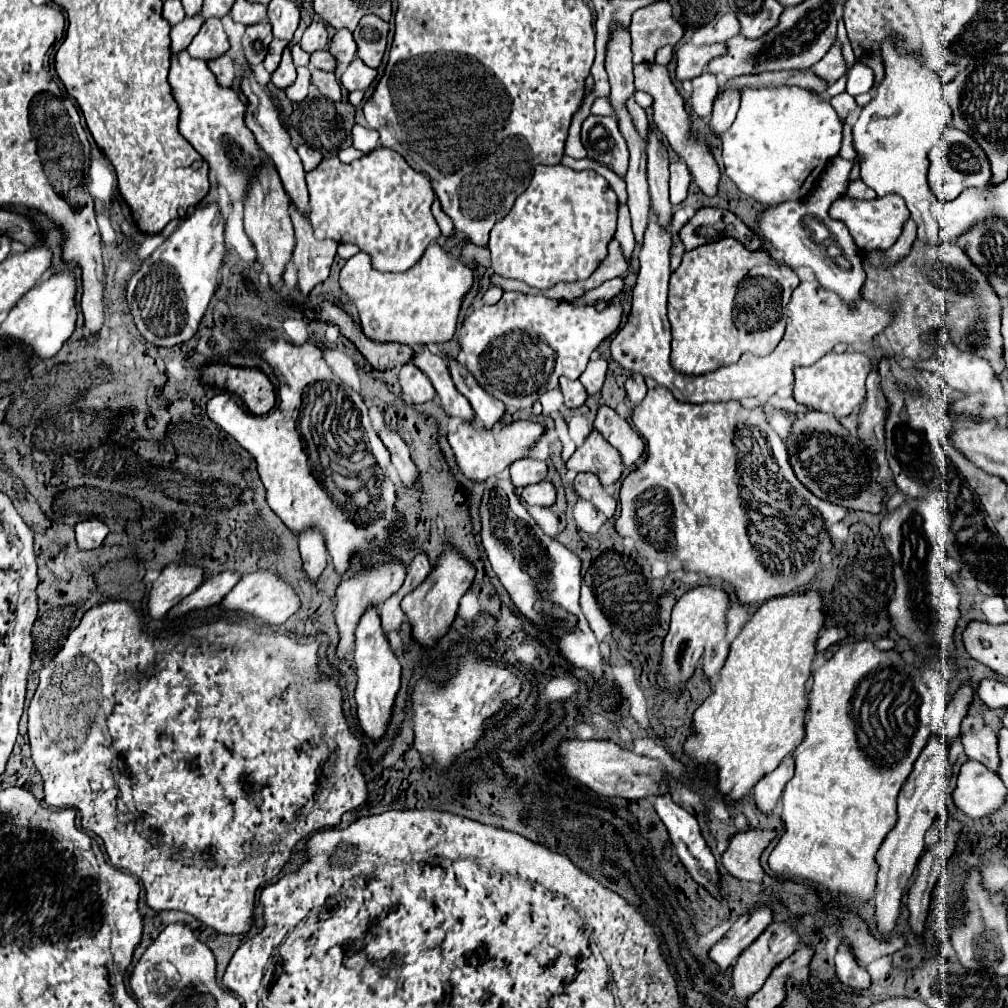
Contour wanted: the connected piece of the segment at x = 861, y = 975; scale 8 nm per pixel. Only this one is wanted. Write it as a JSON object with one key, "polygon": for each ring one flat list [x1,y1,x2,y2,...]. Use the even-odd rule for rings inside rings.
{"polygon":[[846,945,838,947,836,975,844,985,848,985,856,991,864,991,870,987,870,975,856,963,856,959,850,955,850,949]]}

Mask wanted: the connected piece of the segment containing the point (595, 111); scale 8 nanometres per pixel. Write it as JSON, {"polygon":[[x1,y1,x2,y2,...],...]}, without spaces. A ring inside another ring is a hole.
{"polygon":[[598,97,592,107,590,107,590,113,592,115,614,115,614,109,610,105,610,99,608,97]]}

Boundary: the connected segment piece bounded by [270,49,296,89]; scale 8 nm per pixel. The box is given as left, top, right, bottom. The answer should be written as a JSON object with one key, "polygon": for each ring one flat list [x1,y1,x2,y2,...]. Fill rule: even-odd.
{"polygon":[[284,49,282,61,280,61,278,69,272,73,270,81,272,81,278,89,286,89,286,87,290,87,290,85,296,81,296,69,294,69,294,63,292,63,290,49]]}

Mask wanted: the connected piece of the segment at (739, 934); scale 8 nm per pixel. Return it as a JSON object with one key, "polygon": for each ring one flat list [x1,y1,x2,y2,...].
{"polygon":[[750,909,750,913,742,915,728,931,726,935,708,951,710,961,716,963,718,971,726,971,740,953,770,925,772,915,770,909]]}

